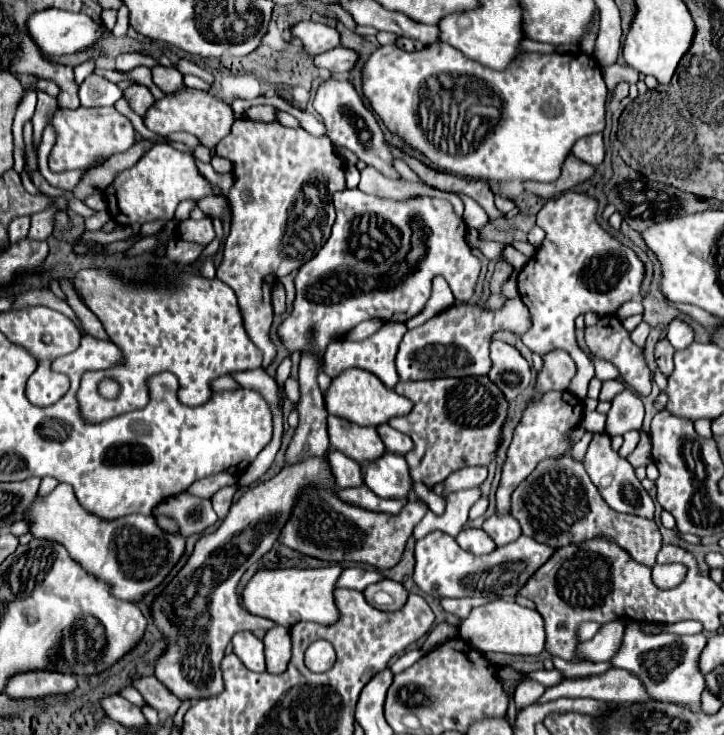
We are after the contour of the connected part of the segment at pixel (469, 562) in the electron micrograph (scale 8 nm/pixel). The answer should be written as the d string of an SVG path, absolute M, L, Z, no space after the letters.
M434 531L426 535L424 539L416 541L414 547L414 581L418 587L434 595L438 599L442 597L488 597L488 595L500 595L500 597L516 597L526 585L526 581L552 557L554 549L542 543L536 543L530 537L518 537L516 541L498 547L494 553L488 555L474 555L466 553L454 537Z

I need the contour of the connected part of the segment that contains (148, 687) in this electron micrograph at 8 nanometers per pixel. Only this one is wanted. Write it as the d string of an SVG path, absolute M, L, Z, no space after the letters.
M154 675L138 677L132 681L132 685L140 691L140 695L150 707L154 707L156 711L164 711L168 715L176 715L180 707L180 699L174 697L174 693L170 693L160 681L156 681Z

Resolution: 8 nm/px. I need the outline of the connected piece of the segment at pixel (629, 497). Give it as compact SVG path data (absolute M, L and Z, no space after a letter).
M594 433L594 439L592 439L592 443L590 443L590 447L588 447L586 455L584 455L584 467L586 467L592 483L598 487L602 499L614 511L654 519L654 501L652 501L652 497L648 495L648 491L638 481L638 477L634 473L634 467L624 457L620 457L616 451L612 451L608 435Z

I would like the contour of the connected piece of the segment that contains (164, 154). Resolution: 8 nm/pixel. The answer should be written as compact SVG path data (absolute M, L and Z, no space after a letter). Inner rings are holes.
M154 145L140 163L126 169L116 181L106 187L104 195L112 207L112 219L116 223L148 223L154 219L172 219L180 201L202 199L210 195L208 181L198 173L194 157L174 149L172 145ZM114 187L114 195L112 195Z

